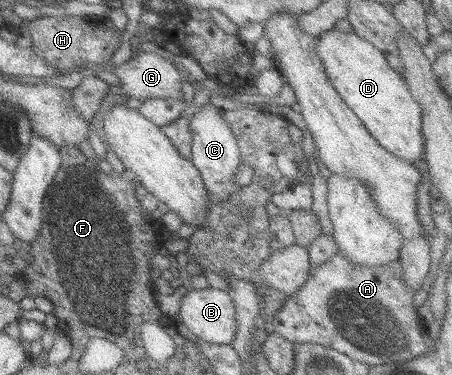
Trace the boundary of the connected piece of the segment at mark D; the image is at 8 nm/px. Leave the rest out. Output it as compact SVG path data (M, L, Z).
M334 28L317 37L315 51L330 84L378 144L411 163L418 160L425 139L421 131L421 106L413 99L404 77L388 64L385 54L356 33Z

